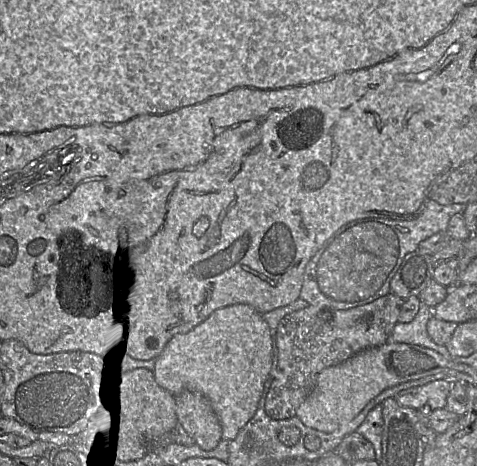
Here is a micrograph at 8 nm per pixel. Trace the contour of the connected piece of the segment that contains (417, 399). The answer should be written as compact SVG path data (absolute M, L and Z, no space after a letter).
M447 379L435 380L422 386L415 386L399 392L394 399L404 407L421 410L442 409L446 406L452 382Z

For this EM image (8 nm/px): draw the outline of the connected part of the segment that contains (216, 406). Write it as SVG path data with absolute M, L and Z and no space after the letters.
M234 304L215 310L205 321L194 327L189 332L185 334L174 335L165 345L159 356L154 359L155 367L153 370L153 375L157 384L172 395L177 395L184 390L190 390L197 392L207 398L220 421L222 427L222 439L232 441L236 438L239 431L246 425L246 423L254 416L264 390L264 383L267 380L272 369L272 363L272 341L270 335L270 327L268 326L267 322L264 320L262 315L250 305Z

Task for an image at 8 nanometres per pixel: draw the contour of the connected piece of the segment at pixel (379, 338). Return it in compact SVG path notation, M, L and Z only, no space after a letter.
M388 293L369 304L348 310L308 305L282 318L276 331L276 374L264 404L267 416L274 420L294 417L323 369L340 364L362 350L385 344L398 322L404 301Z

